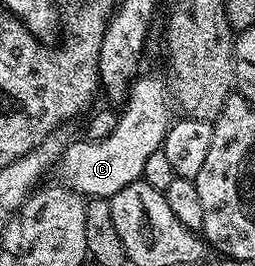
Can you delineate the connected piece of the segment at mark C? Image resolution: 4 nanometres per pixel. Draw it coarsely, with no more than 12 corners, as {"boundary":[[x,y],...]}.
{"boundary":[[139,75],[108,138],[56,165],[83,198],[142,179],[172,123],[167,81]]}

